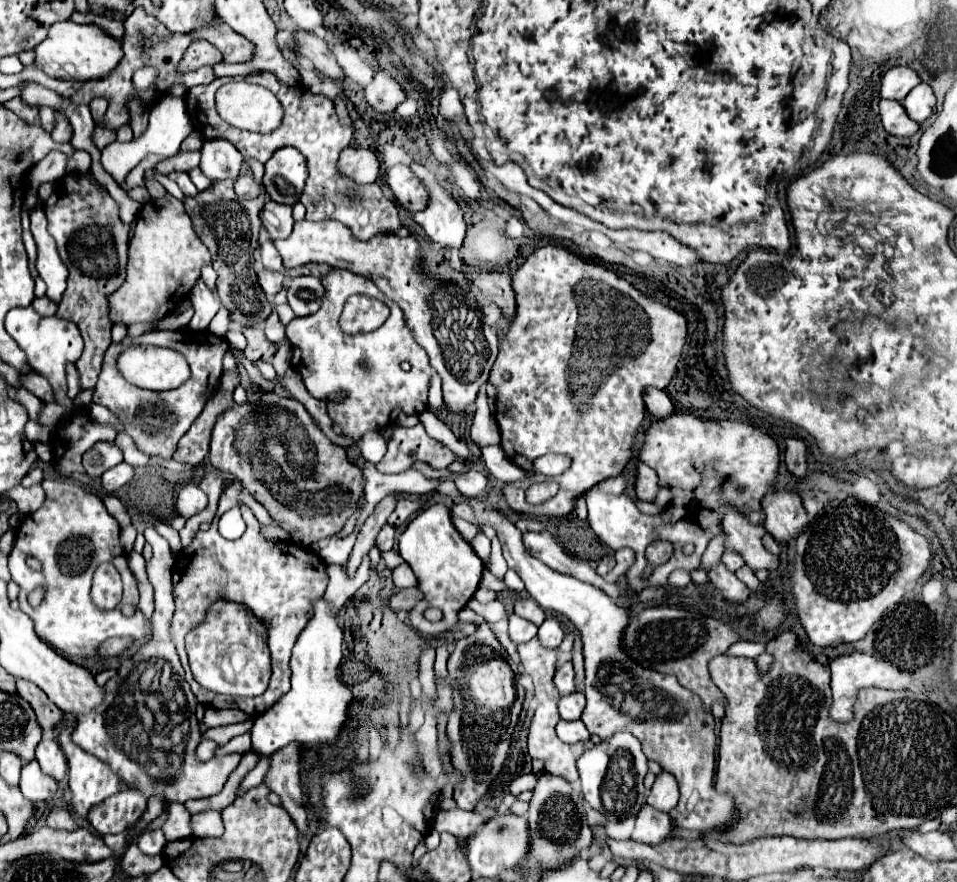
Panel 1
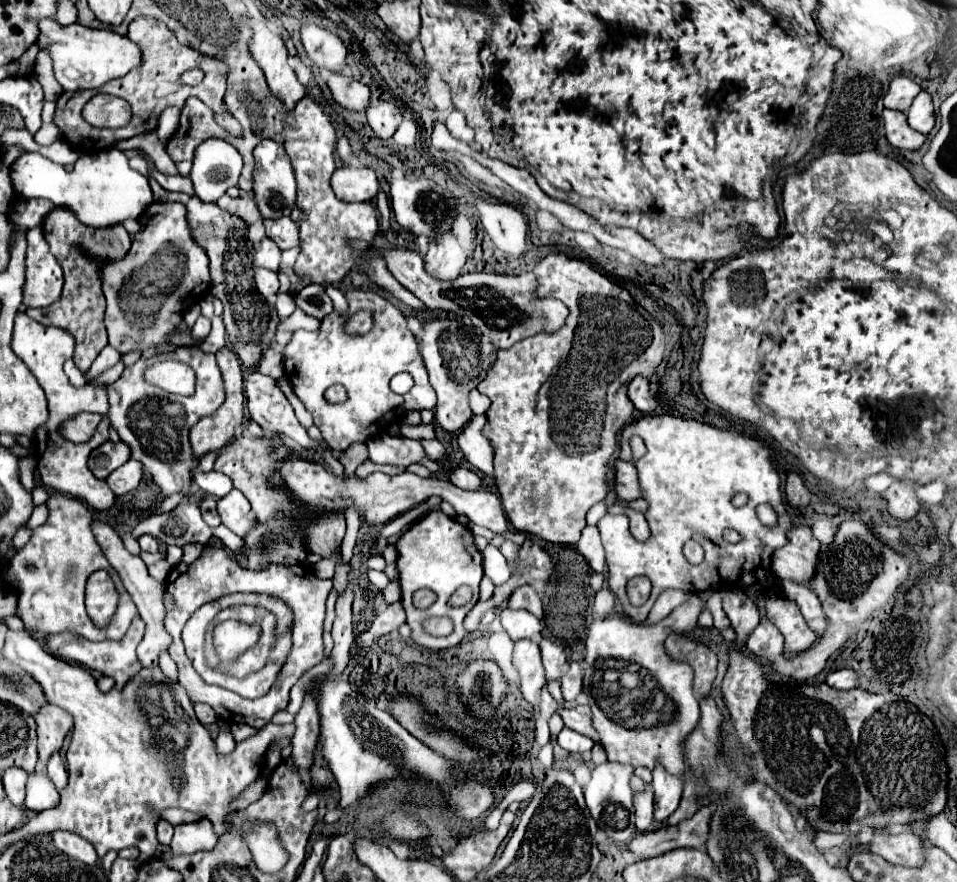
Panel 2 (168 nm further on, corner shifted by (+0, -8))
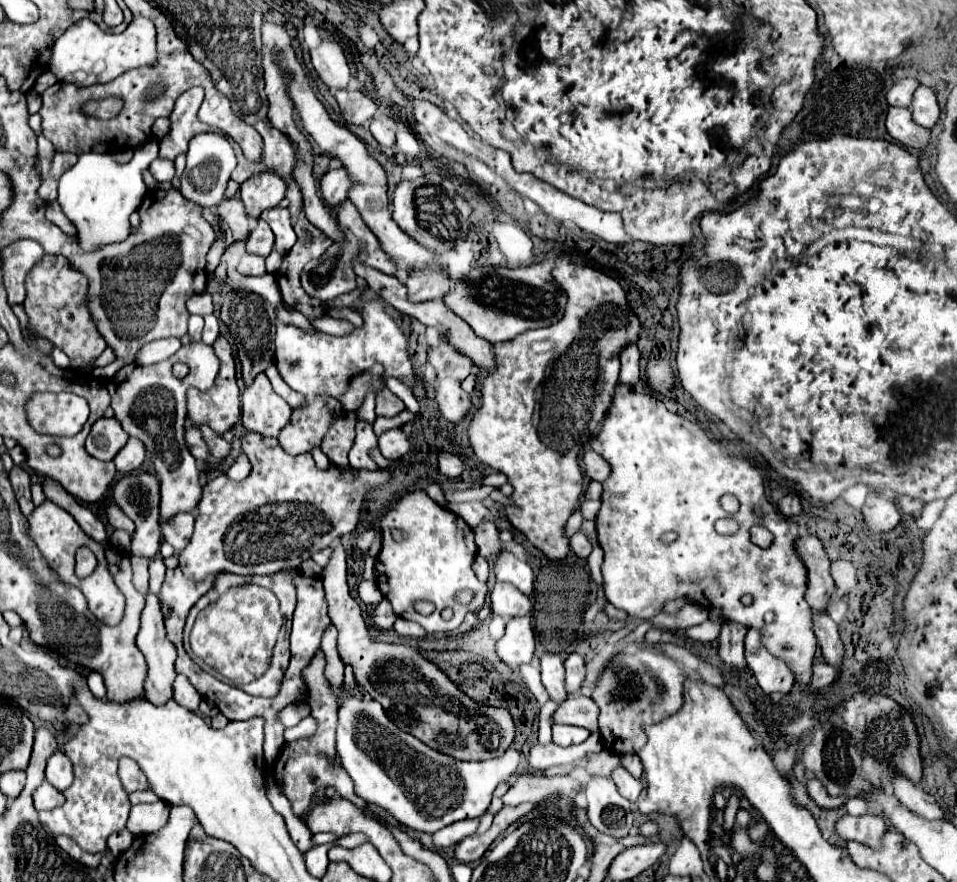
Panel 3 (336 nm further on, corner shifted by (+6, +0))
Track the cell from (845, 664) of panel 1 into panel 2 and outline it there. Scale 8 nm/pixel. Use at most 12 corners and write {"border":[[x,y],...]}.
{"border":[[839,669],[827,675],[833,689],[857,689],[859,673]]}

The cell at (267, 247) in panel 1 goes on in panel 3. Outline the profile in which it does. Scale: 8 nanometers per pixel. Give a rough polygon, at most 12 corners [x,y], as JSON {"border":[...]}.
{"border":[[259,219],[247,239],[247,253],[267,257],[273,231]]}

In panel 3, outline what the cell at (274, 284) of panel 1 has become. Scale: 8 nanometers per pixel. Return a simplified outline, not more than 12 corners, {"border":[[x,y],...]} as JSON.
{"border":[[245,253],[237,265],[241,275],[265,275],[265,259]]}

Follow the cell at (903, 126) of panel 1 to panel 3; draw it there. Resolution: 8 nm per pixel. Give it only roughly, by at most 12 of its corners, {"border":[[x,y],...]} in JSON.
{"border":[[889,107],[887,131],[905,147],[925,149],[931,129],[909,109]]}

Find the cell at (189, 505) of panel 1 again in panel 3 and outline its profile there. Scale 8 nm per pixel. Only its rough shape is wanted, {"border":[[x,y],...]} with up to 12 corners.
{"border":[[191,513],[161,521],[161,533],[175,551],[183,551],[193,533]]}

